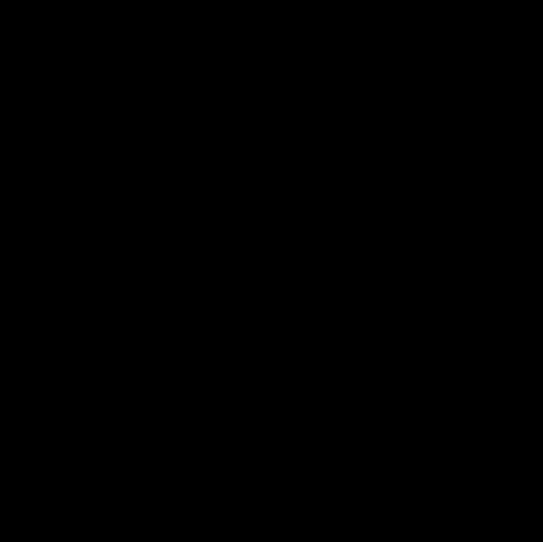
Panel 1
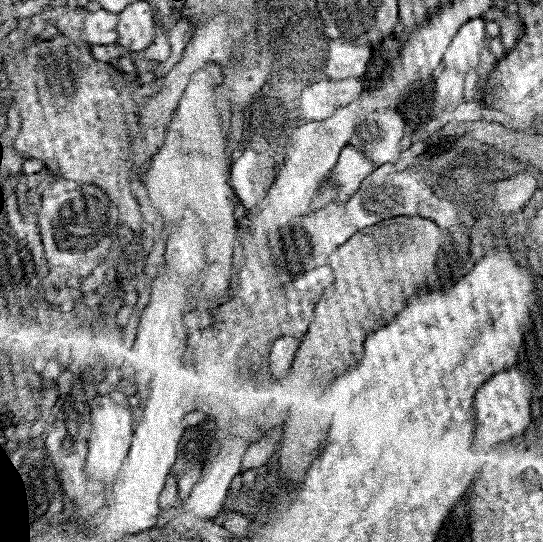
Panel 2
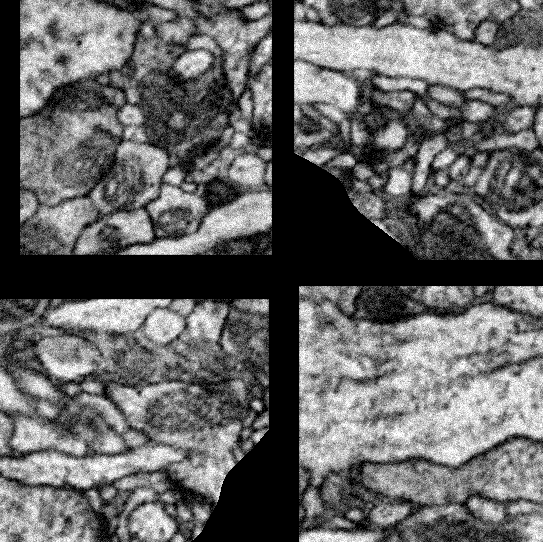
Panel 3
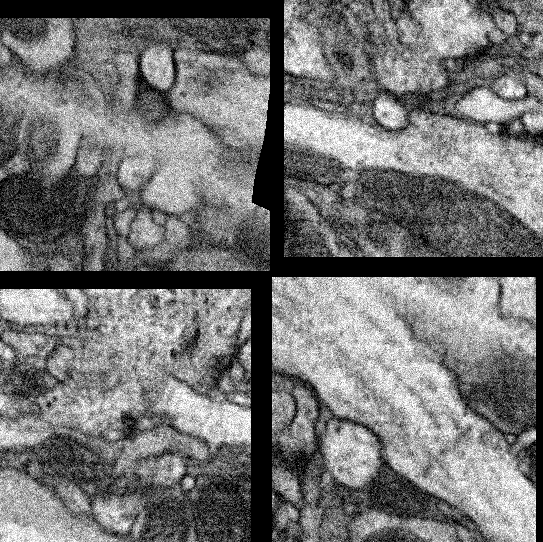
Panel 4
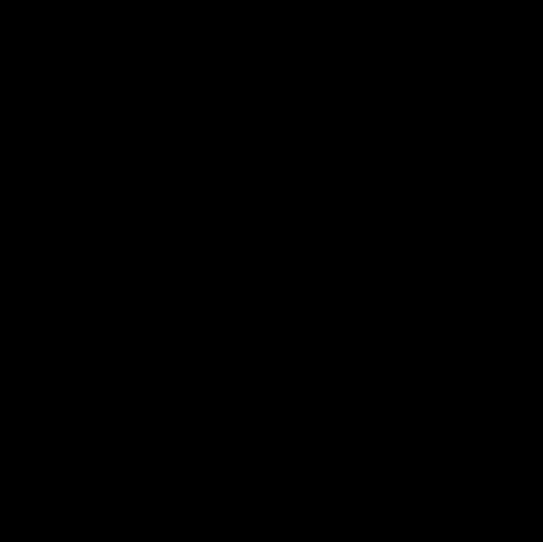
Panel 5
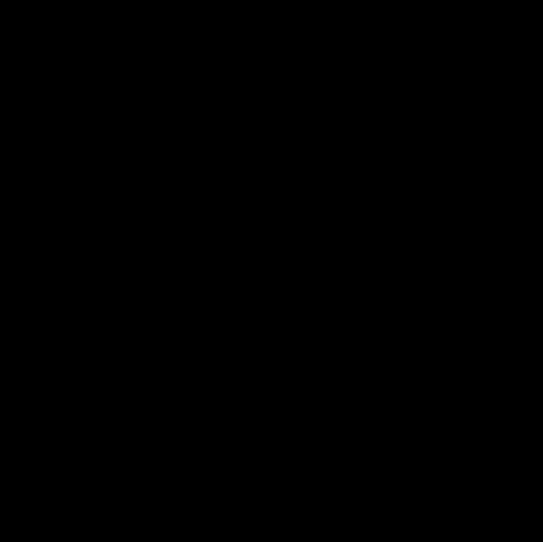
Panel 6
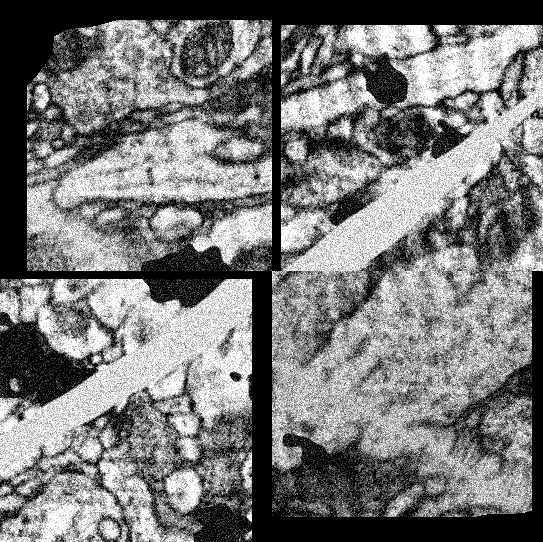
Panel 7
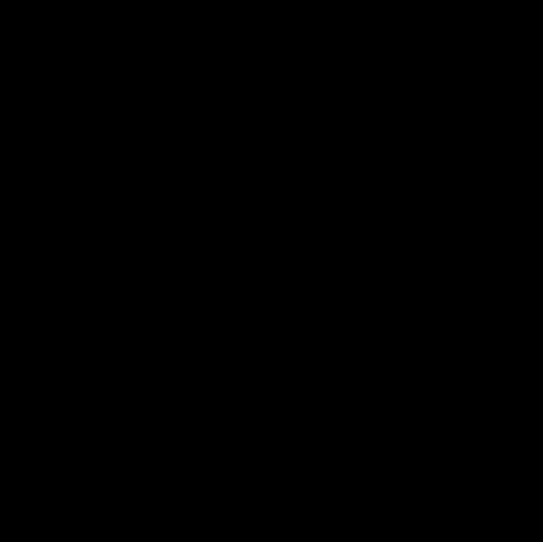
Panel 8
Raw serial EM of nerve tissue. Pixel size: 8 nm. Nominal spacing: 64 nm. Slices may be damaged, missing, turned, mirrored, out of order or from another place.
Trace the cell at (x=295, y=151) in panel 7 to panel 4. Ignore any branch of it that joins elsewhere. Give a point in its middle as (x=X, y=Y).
(x=163, y=471)

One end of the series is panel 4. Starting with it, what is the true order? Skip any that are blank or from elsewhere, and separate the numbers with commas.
4, 3, 2, 7

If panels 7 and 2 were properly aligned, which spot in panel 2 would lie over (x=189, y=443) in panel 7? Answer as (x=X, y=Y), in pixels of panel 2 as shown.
(x=460, y=209)

